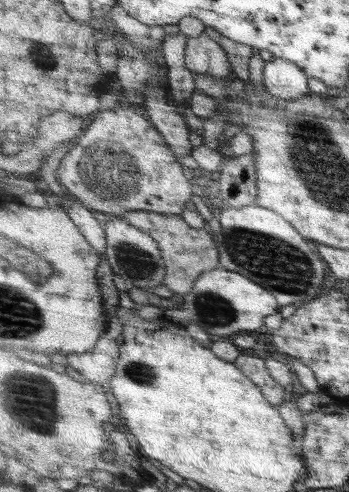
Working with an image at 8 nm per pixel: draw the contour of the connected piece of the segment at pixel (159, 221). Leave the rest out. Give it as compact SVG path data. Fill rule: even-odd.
M128 212L124 219L130 224L141 228L144 232L150 233L158 240L162 257L168 266L168 275L166 275L166 287L169 287L176 295L187 295L194 290L198 279L205 272L218 269L221 256L218 252L218 244L212 238L214 233L209 227L194 228L181 215L178 214L160 214L158 212Z

